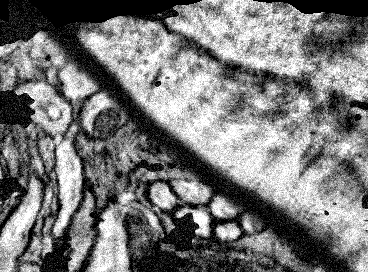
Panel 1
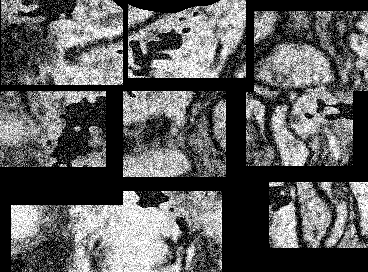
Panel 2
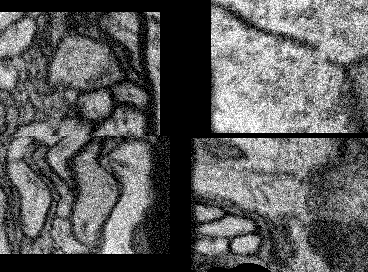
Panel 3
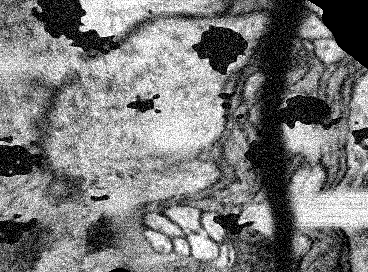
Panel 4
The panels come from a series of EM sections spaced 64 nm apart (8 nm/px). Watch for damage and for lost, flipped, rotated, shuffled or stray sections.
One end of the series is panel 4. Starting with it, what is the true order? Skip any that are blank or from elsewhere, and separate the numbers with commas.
4, 3, 2, 1

